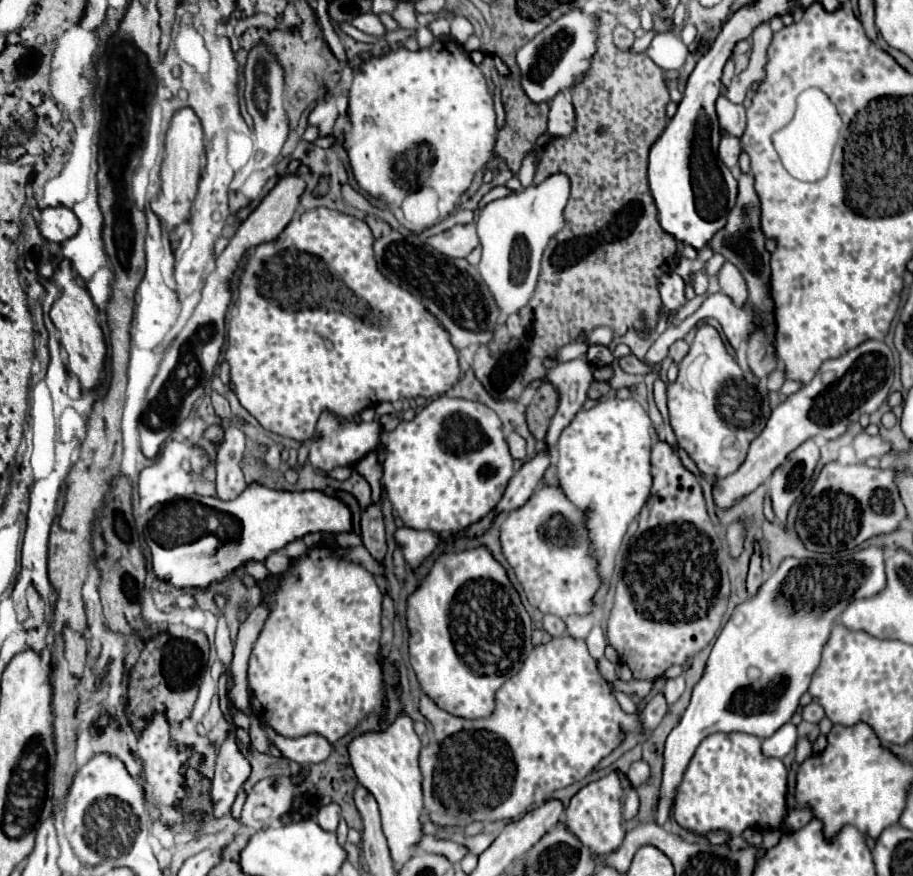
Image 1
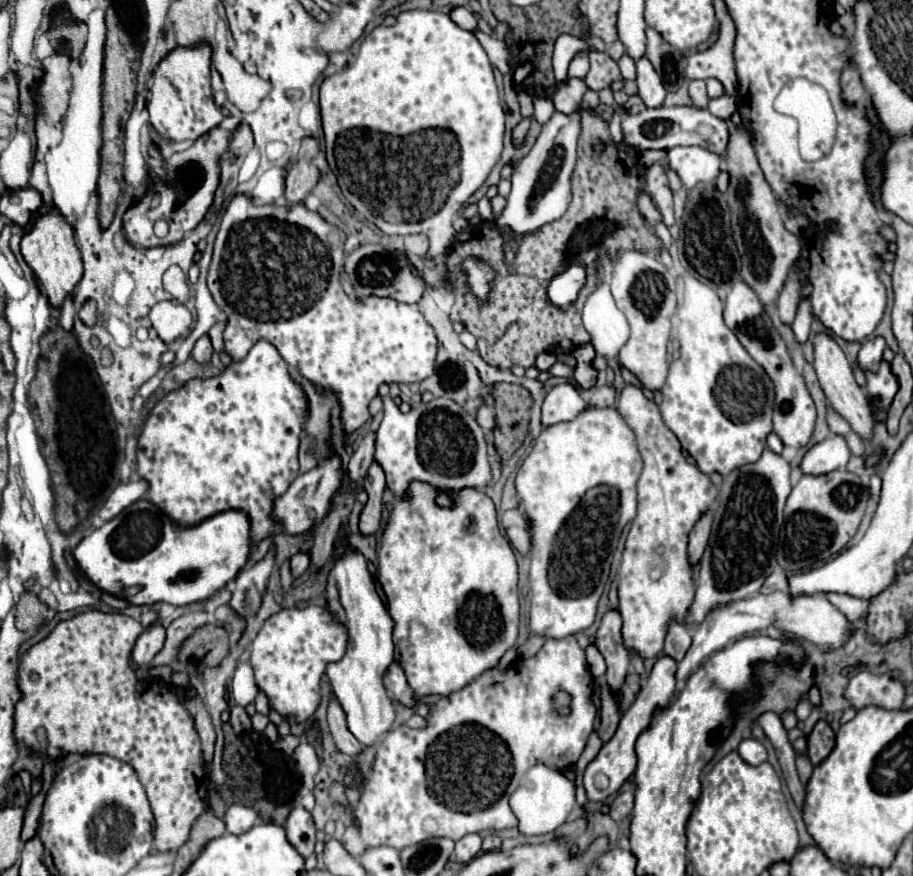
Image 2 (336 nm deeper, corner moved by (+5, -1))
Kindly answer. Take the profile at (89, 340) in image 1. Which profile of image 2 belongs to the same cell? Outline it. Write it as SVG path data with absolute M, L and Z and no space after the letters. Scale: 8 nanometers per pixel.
M50 212L46 216L40 216L36 220L34 228L22 238L20 250L22 250L26 264L36 274L40 288L48 296L50 304L54 308L62 308L64 300L68 296L72 296L76 284L82 278L82 258L80 258L80 250L76 246L72 228L64 222L64 218L58 212Z

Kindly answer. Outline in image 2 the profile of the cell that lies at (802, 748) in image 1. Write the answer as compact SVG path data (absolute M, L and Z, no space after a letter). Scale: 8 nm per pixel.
M776 592L770 596L758 594L756 598L740 600L740 602L734 602L726 608L720 608L720 610L714 610L712 614L708 614L708 618L700 624L698 632L694 634L692 646L686 652L684 660L678 664L680 668L676 670L676 680L686 682L688 676L692 674L692 670L696 670L700 666L700 662L706 660L712 652L722 650L726 644L730 644L732 640L736 640L738 636L742 636L746 632L764 630L768 626L774 626L780 632L790 632L790 634L802 638L826 652L842 648L854 636L854 630L856 630L854 624L830 600L826 600L822 596L800 596L800 598L792 600L786 592Z

